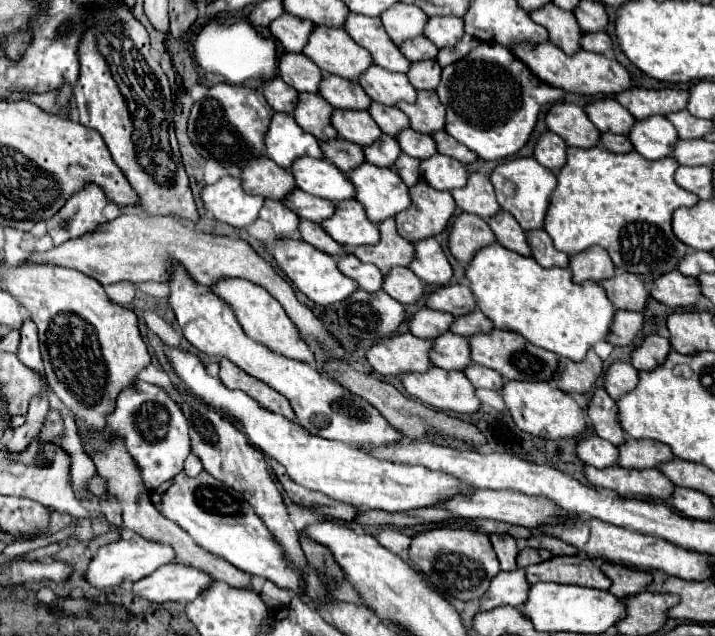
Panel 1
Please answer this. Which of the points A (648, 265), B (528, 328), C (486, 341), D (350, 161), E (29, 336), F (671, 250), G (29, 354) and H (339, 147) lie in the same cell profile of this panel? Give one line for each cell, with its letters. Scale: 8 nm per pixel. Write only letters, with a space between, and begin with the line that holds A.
A F
B
C
D H
E G

